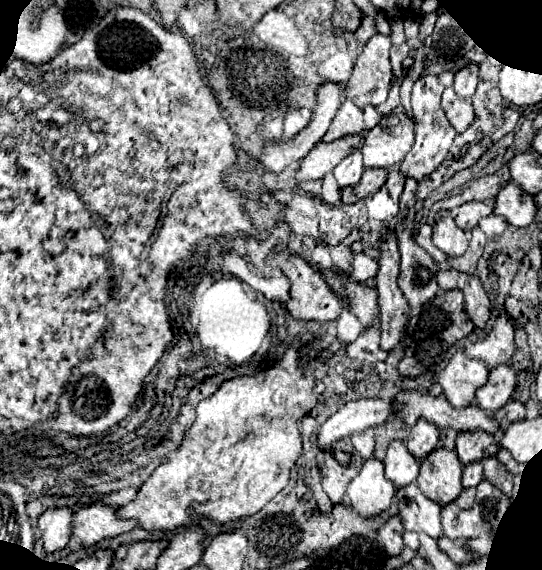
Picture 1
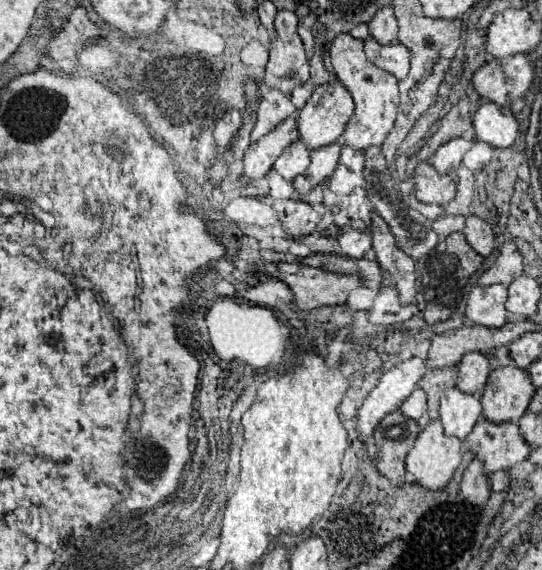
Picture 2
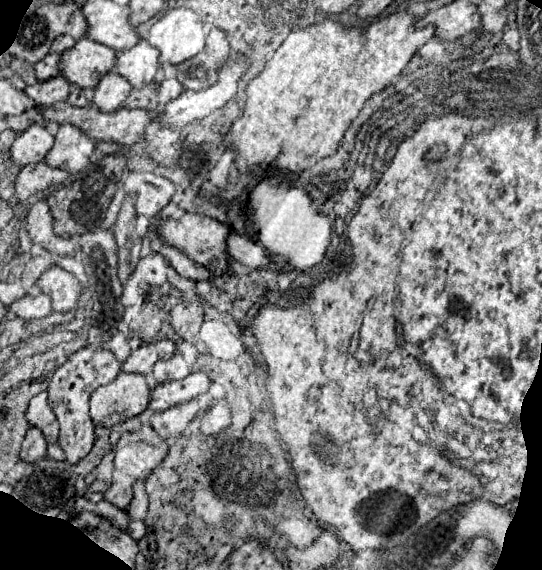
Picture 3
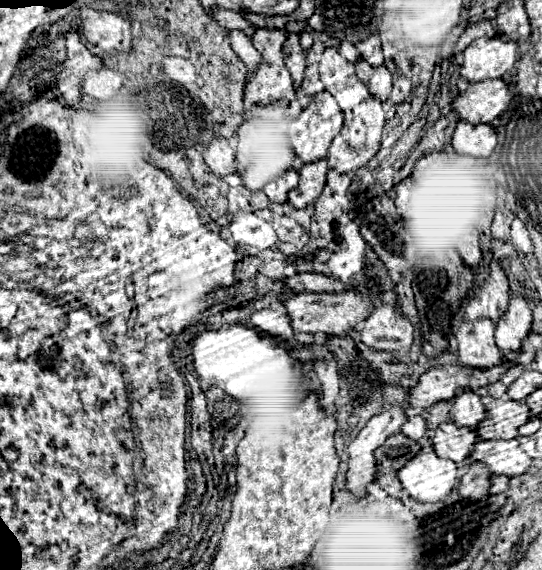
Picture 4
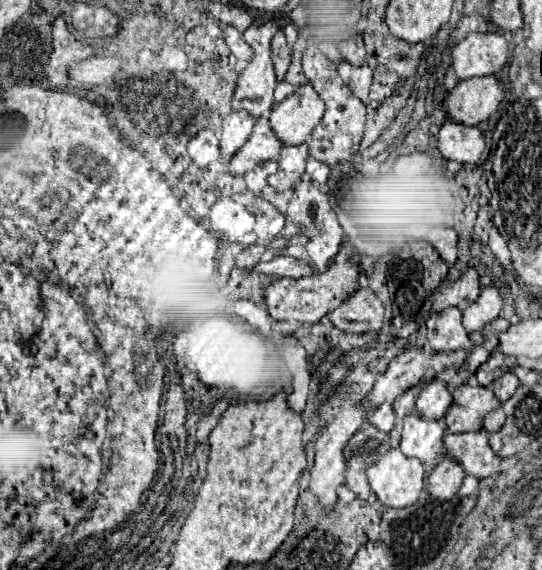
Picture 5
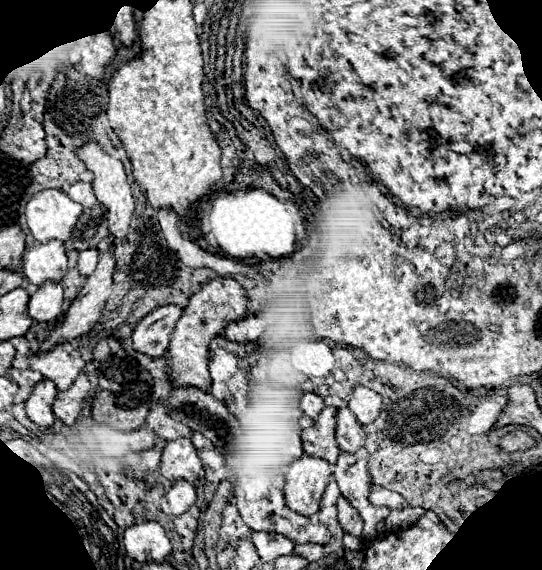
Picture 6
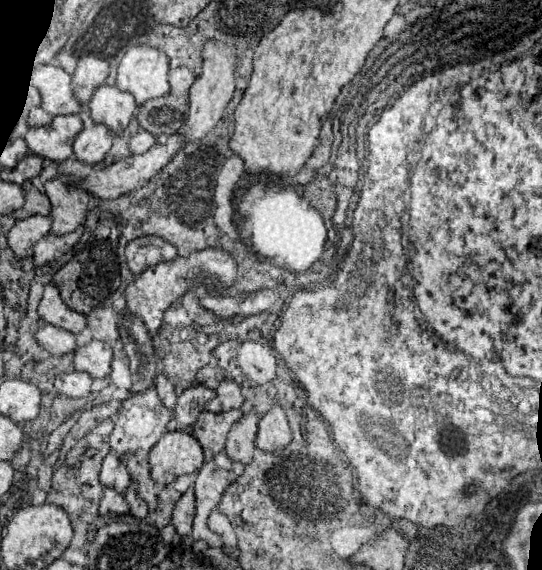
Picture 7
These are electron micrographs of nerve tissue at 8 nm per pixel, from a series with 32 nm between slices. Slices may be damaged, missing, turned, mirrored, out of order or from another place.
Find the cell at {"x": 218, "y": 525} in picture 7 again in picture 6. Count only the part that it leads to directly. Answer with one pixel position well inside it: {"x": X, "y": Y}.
{"x": 389, "y": 498}

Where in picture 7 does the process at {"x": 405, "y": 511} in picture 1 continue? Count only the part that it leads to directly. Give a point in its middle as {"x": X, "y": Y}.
{"x": 54, "y": 82}

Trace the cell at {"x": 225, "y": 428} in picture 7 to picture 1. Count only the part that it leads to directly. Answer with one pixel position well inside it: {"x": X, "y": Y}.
{"x": 326, "y": 157}

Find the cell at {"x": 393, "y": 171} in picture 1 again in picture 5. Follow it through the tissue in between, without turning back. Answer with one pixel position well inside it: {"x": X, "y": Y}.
{"x": 318, "y": 171}

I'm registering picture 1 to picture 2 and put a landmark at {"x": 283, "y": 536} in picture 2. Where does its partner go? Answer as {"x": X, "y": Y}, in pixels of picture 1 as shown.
{"x": 203, "y": 525}

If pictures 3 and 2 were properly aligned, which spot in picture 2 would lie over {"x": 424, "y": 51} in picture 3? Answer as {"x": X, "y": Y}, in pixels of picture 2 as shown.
{"x": 210, "y": 551}

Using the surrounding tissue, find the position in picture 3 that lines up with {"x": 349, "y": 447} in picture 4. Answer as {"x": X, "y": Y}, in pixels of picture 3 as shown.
{"x": 234, "y": 97}

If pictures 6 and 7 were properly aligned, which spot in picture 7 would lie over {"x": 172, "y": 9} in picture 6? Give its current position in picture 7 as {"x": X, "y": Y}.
{"x": 376, "y": 5}

